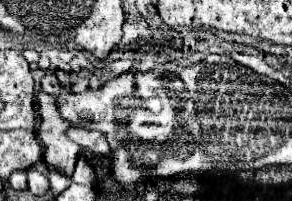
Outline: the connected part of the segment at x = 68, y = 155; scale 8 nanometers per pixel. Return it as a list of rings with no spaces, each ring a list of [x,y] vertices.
[[[40,92],[38,102],[40,102],[40,118],[42,118],[40,140],[44,144],[44,164],[52,170],[72,176],[80,146],[68,140],[64,134],[64,130],[70,128],[70,124],[60,118],[52,96],[46,96],[44,92]]]

